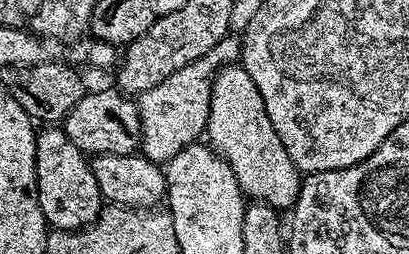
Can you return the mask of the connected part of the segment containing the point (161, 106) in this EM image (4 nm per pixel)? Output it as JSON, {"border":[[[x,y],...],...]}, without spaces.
{"border":[[[235,35],[225,36],[205,55],[201,55],[201,59],[181,67],[181,71],[173,71],[173,75],[169,75],[169,79],[161,79],[157,87],[149,87],[149,91],[138,94],[142,156],[156,163],[172,161],[182,149],[196,144],[206,134],[211,82],[223,66],[236,64],[240,57],[240,38]]]}

